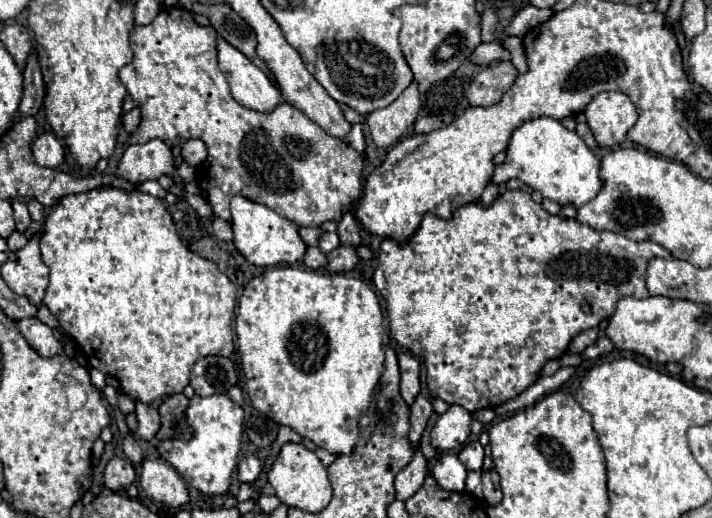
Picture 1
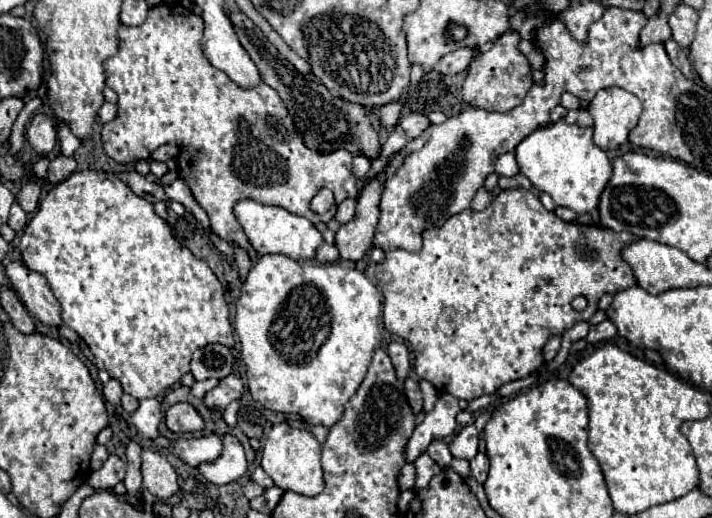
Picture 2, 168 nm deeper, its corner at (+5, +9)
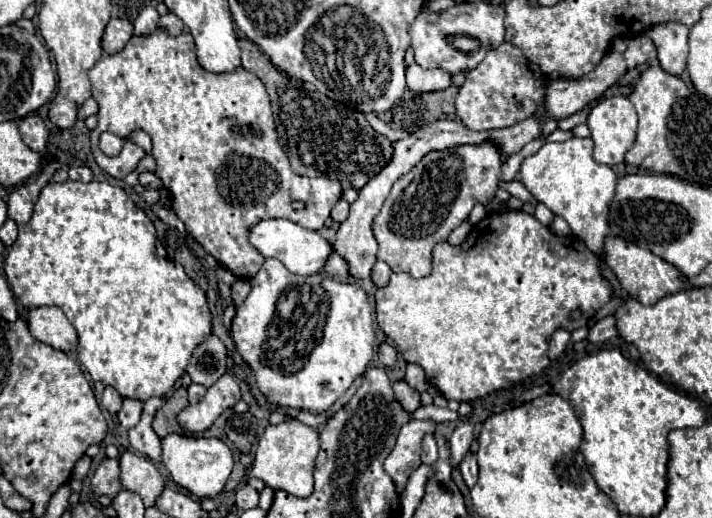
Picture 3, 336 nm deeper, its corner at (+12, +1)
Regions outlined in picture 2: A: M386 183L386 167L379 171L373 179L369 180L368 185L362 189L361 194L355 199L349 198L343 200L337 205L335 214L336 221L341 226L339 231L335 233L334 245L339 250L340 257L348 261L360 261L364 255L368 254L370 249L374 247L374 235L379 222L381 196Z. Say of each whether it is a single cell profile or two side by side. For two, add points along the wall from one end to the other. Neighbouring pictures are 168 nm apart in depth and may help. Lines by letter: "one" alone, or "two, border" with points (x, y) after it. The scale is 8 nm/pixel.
A: two, border (356, 199), (353, 217), (341, 225)

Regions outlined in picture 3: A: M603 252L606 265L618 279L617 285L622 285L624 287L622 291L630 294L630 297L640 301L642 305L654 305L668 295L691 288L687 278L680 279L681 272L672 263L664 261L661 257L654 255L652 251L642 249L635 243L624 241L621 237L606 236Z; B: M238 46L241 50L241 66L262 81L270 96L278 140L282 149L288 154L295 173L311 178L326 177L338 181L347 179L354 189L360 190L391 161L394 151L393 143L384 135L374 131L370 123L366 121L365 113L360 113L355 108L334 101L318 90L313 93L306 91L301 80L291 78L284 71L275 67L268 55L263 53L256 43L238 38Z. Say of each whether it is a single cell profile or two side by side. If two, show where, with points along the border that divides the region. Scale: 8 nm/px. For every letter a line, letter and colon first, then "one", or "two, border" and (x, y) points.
A: one
B: one

